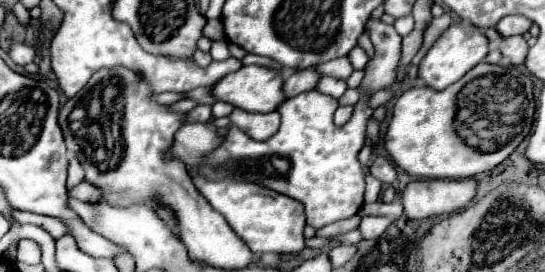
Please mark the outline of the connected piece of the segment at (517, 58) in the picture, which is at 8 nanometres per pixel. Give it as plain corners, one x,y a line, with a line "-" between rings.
510,36
500,40
500,52
510,62
510,66
522,66
528,56
528,42
524,36

